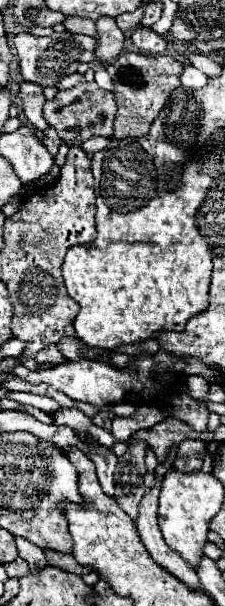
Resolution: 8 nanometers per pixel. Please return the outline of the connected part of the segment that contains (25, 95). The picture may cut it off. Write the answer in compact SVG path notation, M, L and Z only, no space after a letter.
M24 82L20 86L20 98L22 98L22 108L24 108L28 122L38 130L48 130L50 124L42 116L42 110L44 110L44 104L46 104L46 98L42 94L42 86Z

